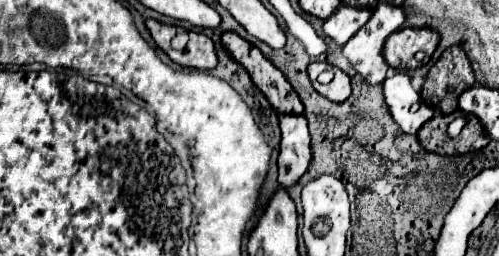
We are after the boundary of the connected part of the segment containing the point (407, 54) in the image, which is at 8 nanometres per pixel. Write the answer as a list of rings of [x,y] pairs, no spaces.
[[[404,27],[388,37],[384,45],[384,57],[394,69],[416,69],[432,57],[438,43],[440,35],[434,29]]]

